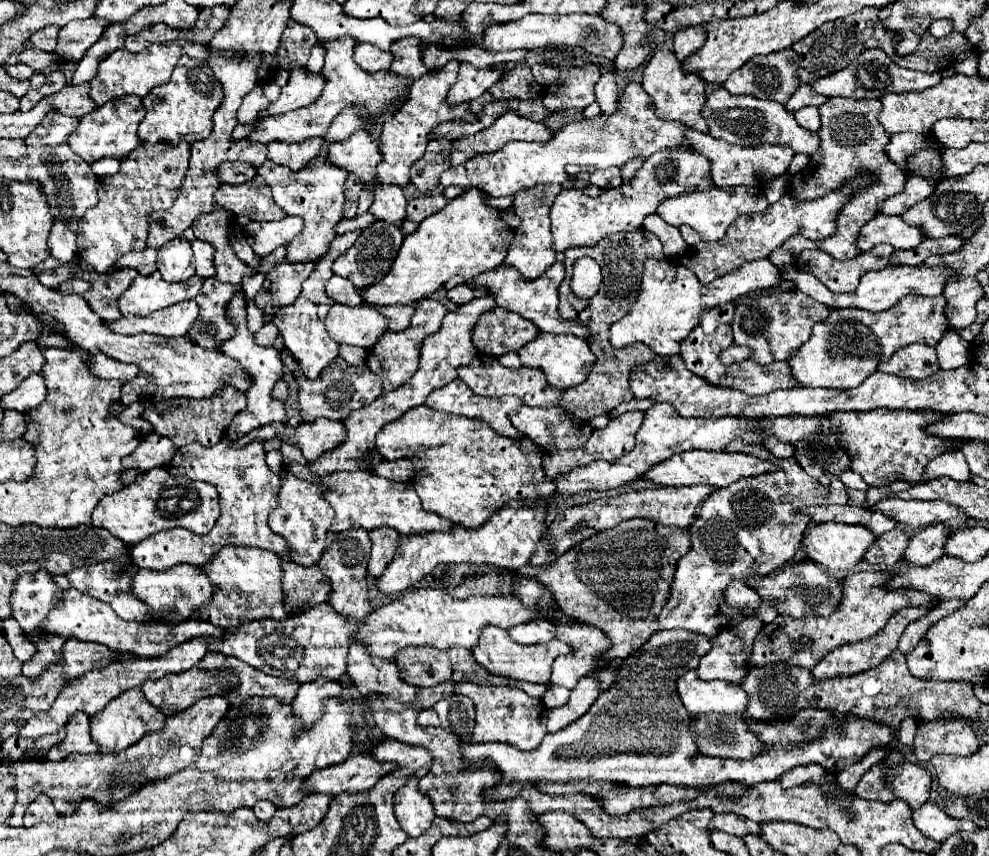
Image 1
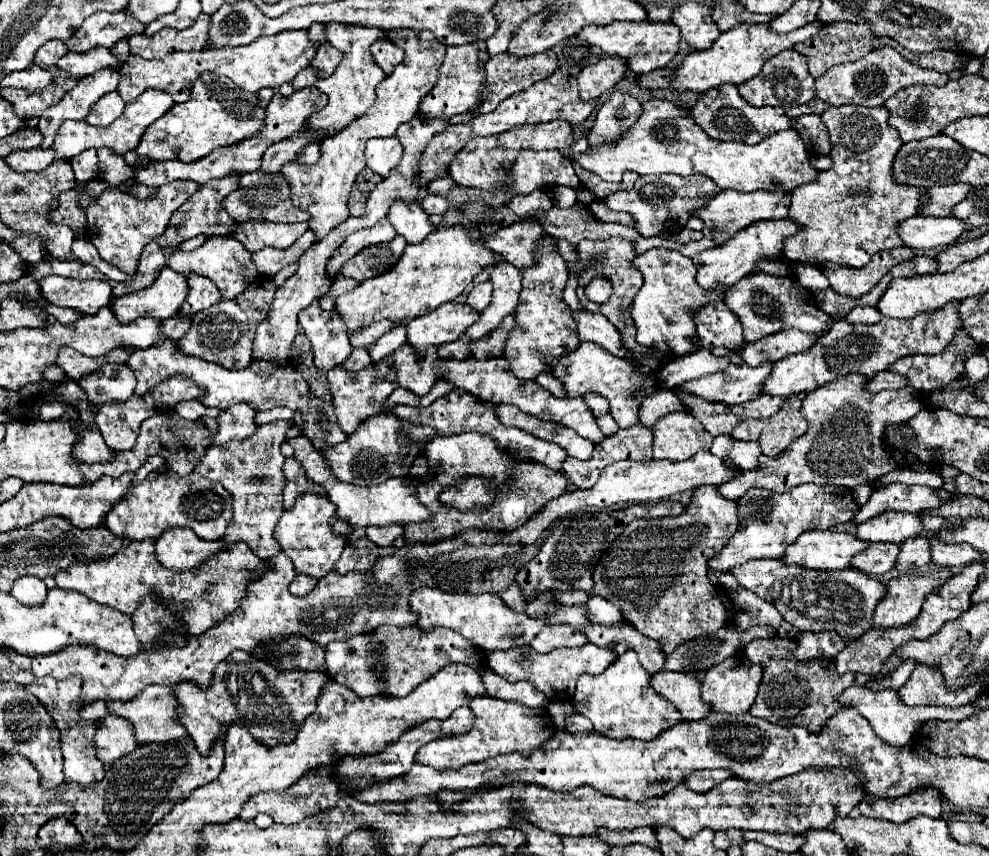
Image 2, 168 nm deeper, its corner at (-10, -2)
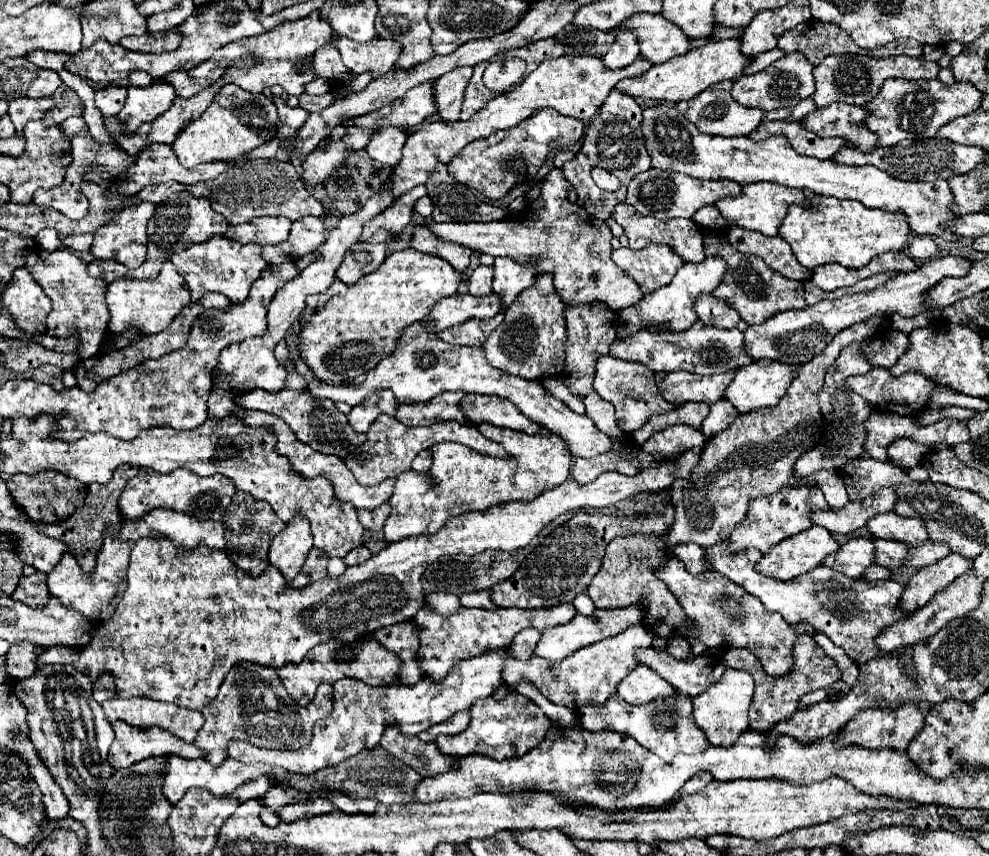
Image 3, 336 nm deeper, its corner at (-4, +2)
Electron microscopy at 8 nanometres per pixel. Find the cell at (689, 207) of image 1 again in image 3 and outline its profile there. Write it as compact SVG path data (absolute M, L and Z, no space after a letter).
M755 183L755 185L743 187L743 193L737 199L721 199L721 203L715 203L715 205L727 219L735 221L735 225L759 231L767 237L775 237L775 235L779 235L779 227L787 215L787 209L793 203L809 207L809 201L805 199L801 189L787 189L787 187L781 187L775 183Z

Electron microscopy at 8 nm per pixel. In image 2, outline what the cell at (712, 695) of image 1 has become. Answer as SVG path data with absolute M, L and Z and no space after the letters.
M661 671L655 677L651 677L651 685L659 695L663 695L677 707L683 719L697 721L707 717L711 711L711 705L701 699L699 679L695 679L695 675L691 673Z

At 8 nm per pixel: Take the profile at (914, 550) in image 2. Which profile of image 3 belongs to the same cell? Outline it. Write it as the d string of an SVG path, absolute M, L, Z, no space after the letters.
M873 539L875 545L875 563L877 565L885 565L889 569L899 569L905 555L907 555L907 547L905 543L893 543L893 541L881 541L881 539Z

